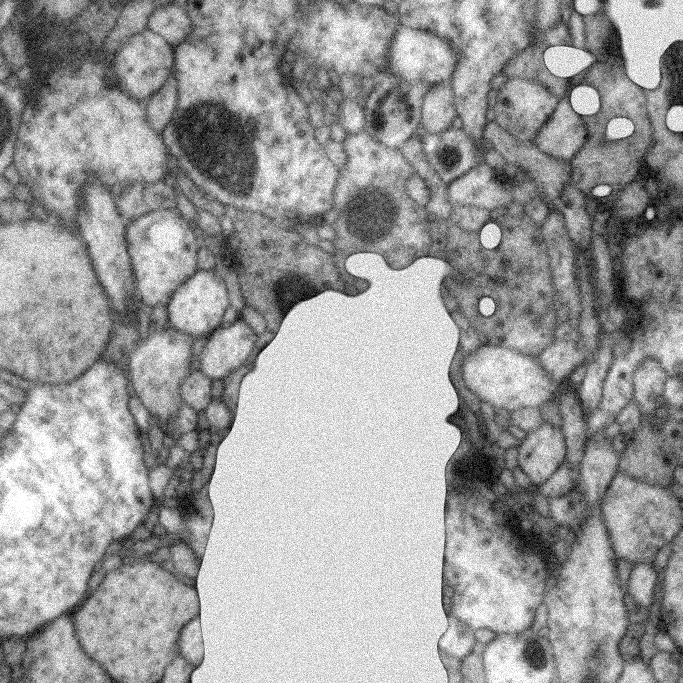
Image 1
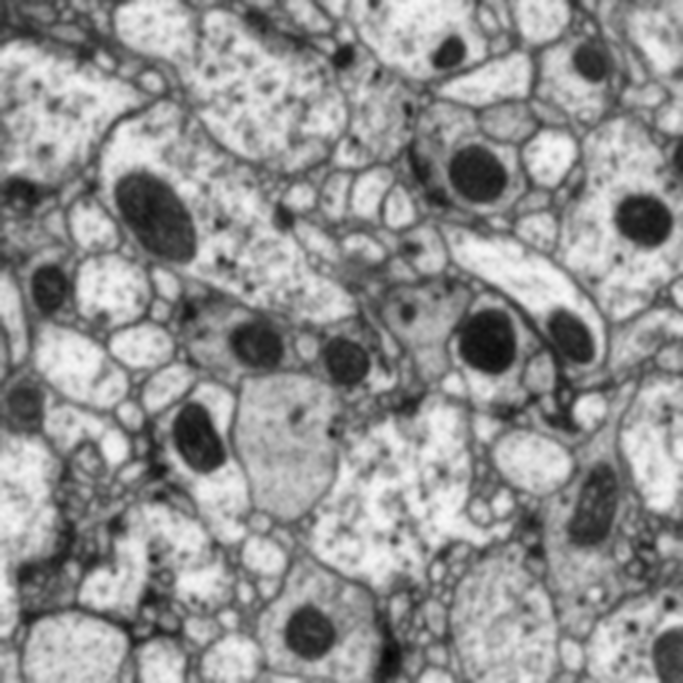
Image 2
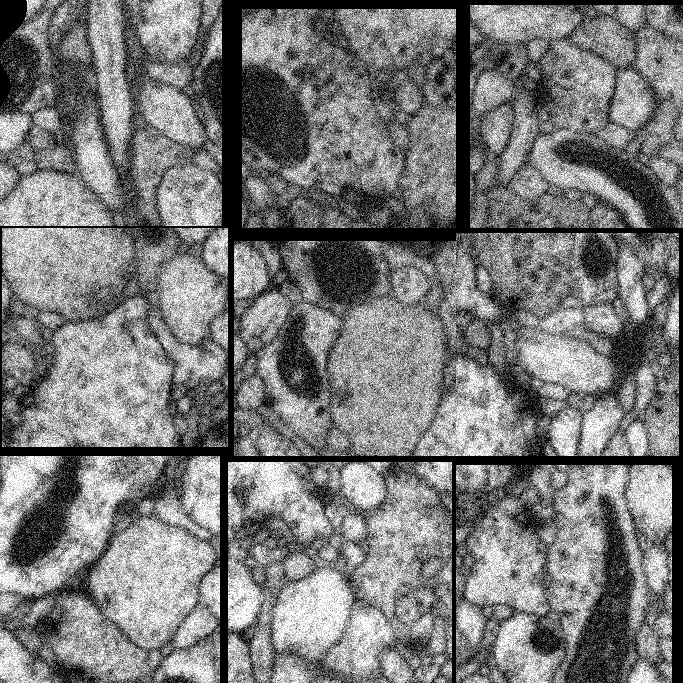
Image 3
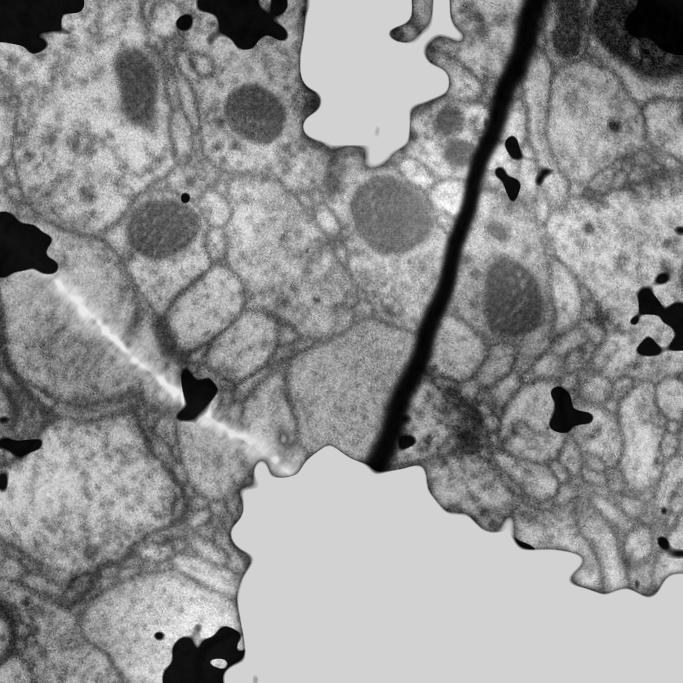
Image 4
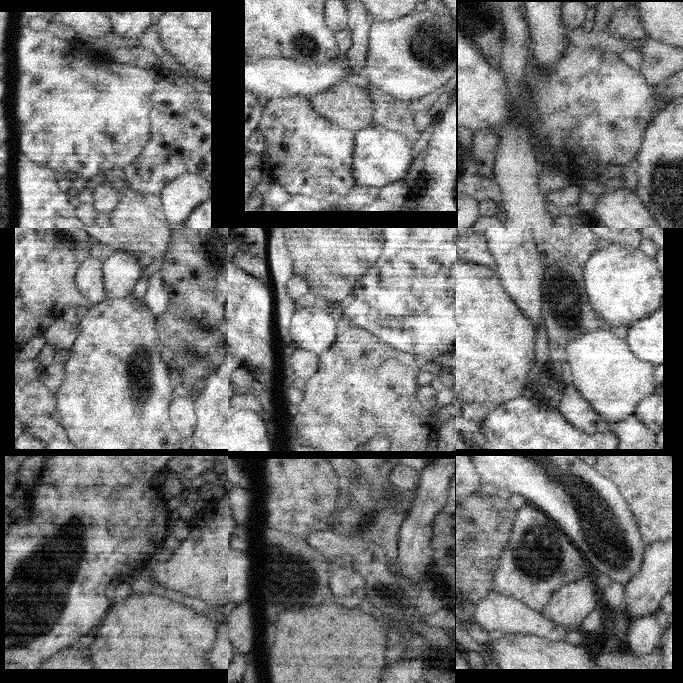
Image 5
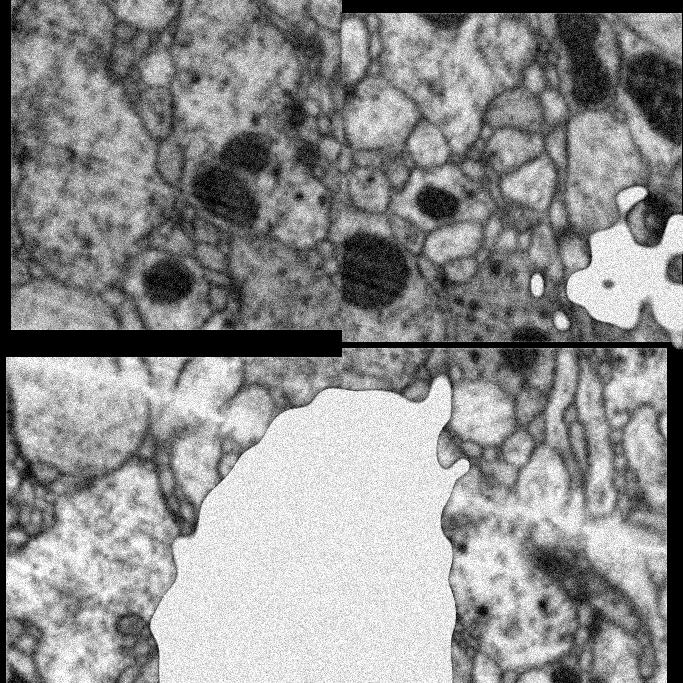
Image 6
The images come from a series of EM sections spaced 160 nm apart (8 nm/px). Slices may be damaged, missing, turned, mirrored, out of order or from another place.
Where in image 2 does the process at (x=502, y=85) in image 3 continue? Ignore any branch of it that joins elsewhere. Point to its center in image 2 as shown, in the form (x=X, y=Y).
(x=370, y=186)

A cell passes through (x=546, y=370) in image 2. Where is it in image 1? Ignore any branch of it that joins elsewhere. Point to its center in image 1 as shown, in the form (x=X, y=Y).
(x=559, y=359)

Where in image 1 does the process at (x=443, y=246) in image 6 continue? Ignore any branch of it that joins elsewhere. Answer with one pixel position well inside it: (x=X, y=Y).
(x=485, y=187)

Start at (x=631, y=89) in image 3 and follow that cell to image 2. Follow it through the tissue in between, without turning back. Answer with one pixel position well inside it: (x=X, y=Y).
(x=547, y=157)

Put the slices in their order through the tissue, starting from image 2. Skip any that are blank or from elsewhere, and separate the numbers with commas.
2, 5, 3, 1, 6, 4

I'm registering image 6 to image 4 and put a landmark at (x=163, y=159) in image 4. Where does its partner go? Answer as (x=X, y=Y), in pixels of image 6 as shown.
(x=162, y=210)

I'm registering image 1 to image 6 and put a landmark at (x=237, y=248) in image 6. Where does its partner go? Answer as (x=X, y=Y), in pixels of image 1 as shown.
(x=231, y=205)

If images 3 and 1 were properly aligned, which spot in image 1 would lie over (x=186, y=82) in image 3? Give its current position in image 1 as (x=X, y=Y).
(x=151, y=130)

